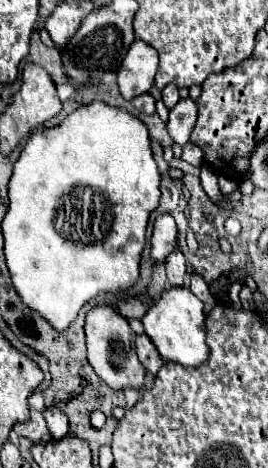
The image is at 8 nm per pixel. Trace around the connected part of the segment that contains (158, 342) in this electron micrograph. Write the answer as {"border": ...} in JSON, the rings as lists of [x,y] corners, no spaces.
{"border":[[[176,286],[164,290],[148,312],[142,316],[144,334],[154,342],[156,350],[164,360],[180,362],[182,366],[198,366],[208,360],[208,346],[206,346],[206,314],[204,304],[190,292],[186,286]]]}

